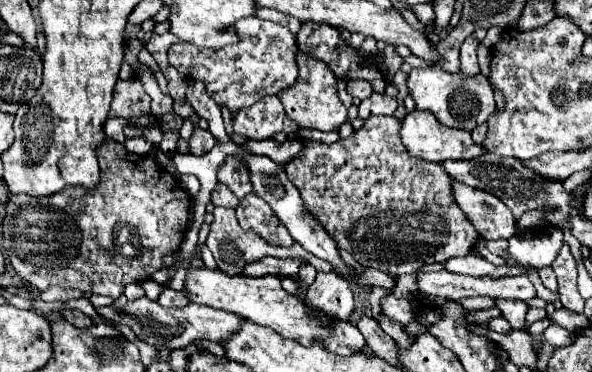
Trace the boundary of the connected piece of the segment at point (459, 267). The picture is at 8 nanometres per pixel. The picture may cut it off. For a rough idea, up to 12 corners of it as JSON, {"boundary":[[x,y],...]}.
{"boundary":[[475,252],[449,258],[445,268],[475,278],[529,274],[523,266],[493,266]]}

